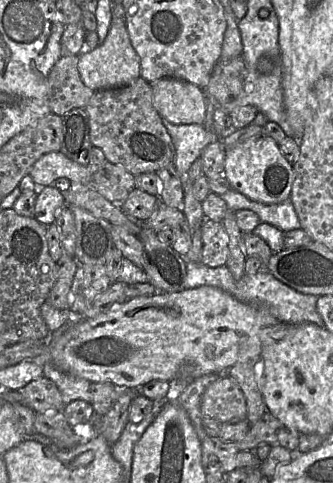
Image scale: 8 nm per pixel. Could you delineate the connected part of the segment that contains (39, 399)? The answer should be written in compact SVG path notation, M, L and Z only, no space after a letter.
M44 375L19 390L24 402L36 413L63 410L65 404L56 384Z

